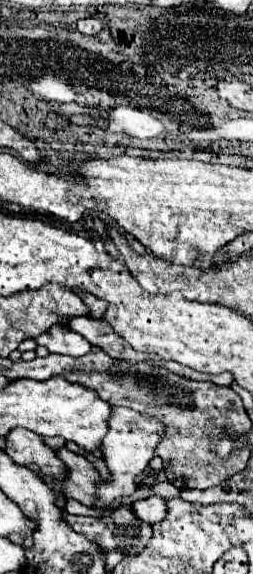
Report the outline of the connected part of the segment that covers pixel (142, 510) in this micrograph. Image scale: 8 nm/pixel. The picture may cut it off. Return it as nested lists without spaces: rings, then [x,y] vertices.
[[[148,497],[148,499],[136,501],[136,503],[132,503],[132,509],[140,521],[146,521],[150,525],[158,523],[166,517],[166,505],[164,505],[162,497]]]

